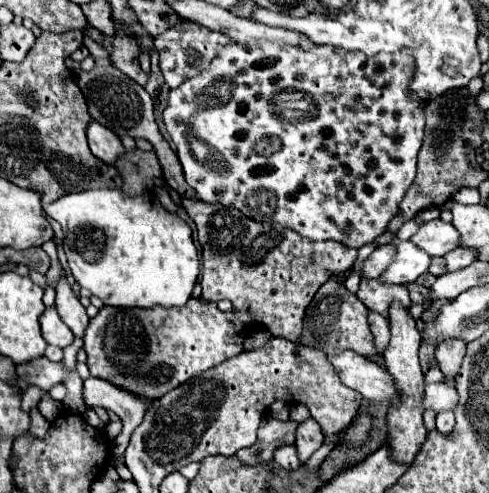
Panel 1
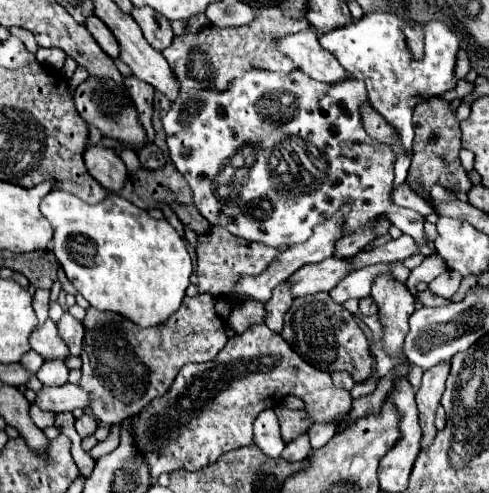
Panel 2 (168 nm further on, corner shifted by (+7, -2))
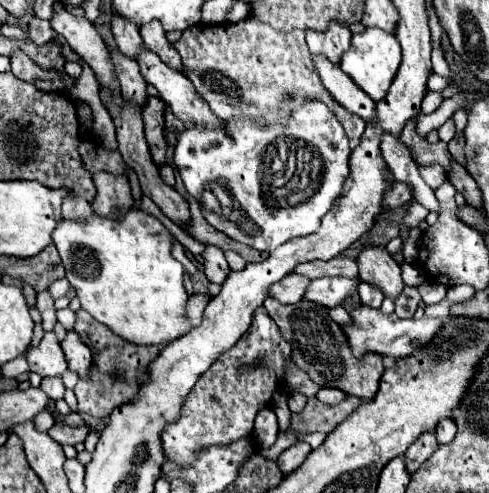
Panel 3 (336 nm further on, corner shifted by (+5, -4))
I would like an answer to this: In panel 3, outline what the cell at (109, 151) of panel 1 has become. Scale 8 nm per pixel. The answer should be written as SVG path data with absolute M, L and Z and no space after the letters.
M96 172L94 184L98 196L92 206L98 216L120 216L122 212L130 210L130 206L134 206L130 194L130 182L124 174L114 176L110 172Z

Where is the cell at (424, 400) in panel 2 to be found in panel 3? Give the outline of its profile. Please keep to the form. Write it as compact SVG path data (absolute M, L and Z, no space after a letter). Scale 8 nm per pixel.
M422 432L418 436L418 440L406 450L406 464L408 464L408 472L416 472L420 468L422 462L428 460L428 456L432 452L436 452L438 448L438 440L436 440L436 432Z

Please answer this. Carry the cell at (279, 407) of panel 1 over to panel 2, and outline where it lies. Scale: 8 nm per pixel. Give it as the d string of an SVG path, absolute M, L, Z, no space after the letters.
M262 410L254 420L254 444L270 458L280 458L284 440L280 436L280 424L274 410Z

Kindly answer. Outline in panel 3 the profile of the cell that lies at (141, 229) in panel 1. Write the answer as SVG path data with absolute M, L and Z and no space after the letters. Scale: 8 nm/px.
M130 208L120 218L104 218L98 214L92 214L86 220L64 218L56 226L52 240L66 268L66 278L80 298L82 308L90 312L98 322L114 330L114 334L130 340L132 344L166 344L188 330L186 320L182 320L182 312L188 300L188 294L184 290L186 270L172 256L174 236L154 216Z

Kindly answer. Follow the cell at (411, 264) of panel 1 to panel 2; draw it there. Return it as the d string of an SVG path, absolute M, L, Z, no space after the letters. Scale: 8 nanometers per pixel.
M374 264L374 266L360 268L360 270L352 270L352 274L348 274L348 278L344 278L344 282L338 282L338 286L334 286L328 294L338 304L344 304L350 298L360 300L360 298L368 296L374 278L382 272L384 274L390 272L390 266L388 264Z

